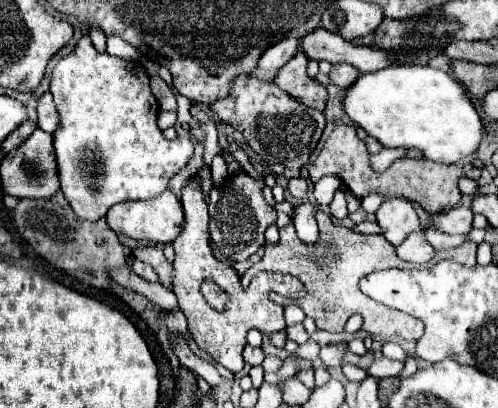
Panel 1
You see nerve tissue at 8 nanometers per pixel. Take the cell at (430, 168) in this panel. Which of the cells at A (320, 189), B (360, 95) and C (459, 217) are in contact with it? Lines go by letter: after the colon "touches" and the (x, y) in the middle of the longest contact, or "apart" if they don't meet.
A: touches (330, 175)
B: touches (442, 162)
C: touches (442, 210)

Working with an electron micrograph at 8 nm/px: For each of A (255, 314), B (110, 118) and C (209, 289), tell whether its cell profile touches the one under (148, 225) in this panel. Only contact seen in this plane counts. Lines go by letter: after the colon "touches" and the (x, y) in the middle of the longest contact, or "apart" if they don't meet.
A: touches (183, 221)
B: touches (135, 200)
C: apart

